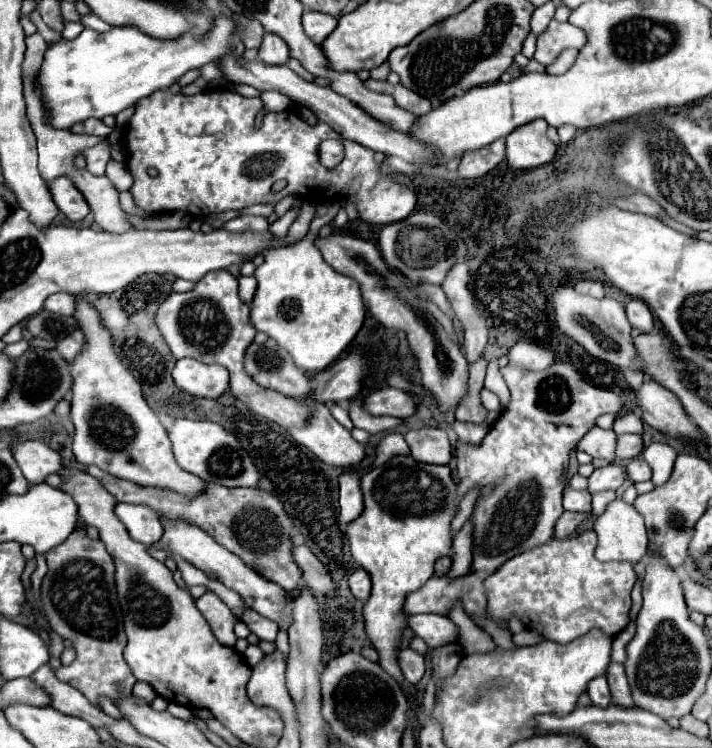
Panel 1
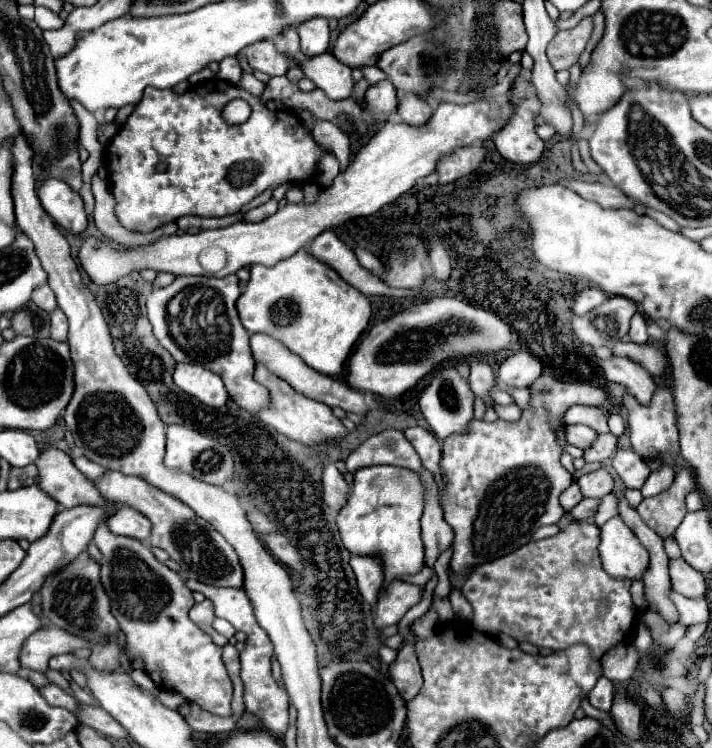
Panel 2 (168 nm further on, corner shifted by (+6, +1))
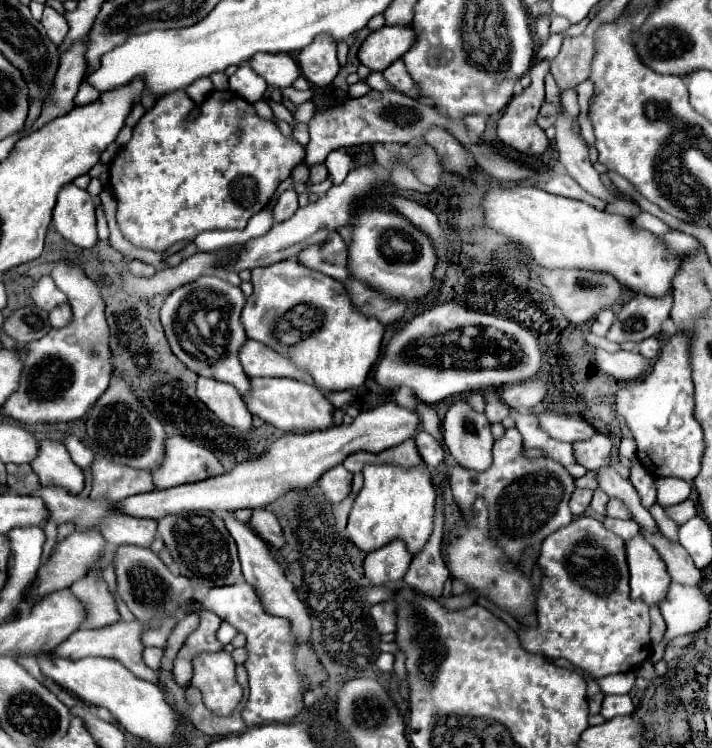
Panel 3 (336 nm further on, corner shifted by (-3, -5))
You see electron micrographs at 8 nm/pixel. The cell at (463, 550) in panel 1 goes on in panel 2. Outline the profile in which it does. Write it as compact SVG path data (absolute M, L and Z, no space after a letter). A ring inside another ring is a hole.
M424 566L423 569L416 575L406 575L401 580L416 585L424 586L434 575L435 572L432 568Z

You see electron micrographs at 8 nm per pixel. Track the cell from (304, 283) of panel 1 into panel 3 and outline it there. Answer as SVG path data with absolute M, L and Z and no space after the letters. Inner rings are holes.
M290 258L252 270L252 286L254 292L246 298L242 310L248 338L272 346L298 366L304 366L324 392L352 390L364 384L380 354L384 326L356 308L342 282Z

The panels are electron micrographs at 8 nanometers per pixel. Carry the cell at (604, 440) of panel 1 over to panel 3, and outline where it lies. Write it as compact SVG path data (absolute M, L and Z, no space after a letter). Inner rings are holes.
M540 414L538 416L540 426L554 438L560 442L582 442L582 440L590 440L596 430L586 422L586 420L574 420L574 418L562 418L562 416L554 416L554 414Z

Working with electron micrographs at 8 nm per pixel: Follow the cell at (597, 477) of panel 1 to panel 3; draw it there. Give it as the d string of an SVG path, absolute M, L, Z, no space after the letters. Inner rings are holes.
M596 488L594 490L594 498L592 498L592 502L590 502L590 506L592 506L592 510L594 512L598 512L600 516L604 514L604 510L606 510L606 504L608 504L608 494L604 494L604 490L600 490L600 488Z

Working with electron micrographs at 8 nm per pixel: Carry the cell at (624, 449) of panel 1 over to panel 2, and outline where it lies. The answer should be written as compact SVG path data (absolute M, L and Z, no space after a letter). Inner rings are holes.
M599 434L595 444L583 450L583 458L585 462L603 462L611 458L615 450L617 450L617 438L613 434Z

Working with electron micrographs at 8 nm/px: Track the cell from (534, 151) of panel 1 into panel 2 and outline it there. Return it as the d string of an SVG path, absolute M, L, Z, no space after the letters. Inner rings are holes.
M517 78L513 82L513 88L511 88L511 104L515 106L513 110L513 116L507 120L507 124L493 136L493 142L495 142L495 148L497 152L509 160L509 162L515 162L515 164L531 164L531 162L537 162L543 154L543 140L535 134L535 122L533 118L539 114L539 100L537 100L537 94L535 94L535 88L531 82L527 82L525 78Z

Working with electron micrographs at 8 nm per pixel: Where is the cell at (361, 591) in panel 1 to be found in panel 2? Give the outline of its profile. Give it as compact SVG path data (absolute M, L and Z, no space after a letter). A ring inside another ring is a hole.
M351 556L349 564L355 572L357 587L363 599L371 606L375 606L378 592L385 582L381 558L379 556Z

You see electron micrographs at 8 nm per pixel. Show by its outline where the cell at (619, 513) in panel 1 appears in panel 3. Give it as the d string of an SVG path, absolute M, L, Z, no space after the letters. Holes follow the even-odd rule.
M636 534L626 542L626 562L632 598L644 600L646 604L662 602L670 586L670 576L658 552L642 534Z

